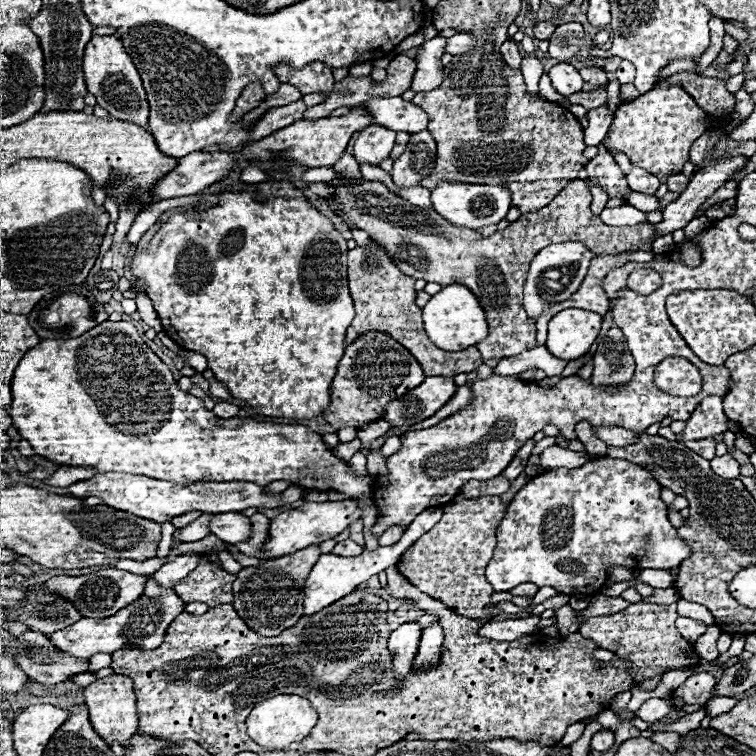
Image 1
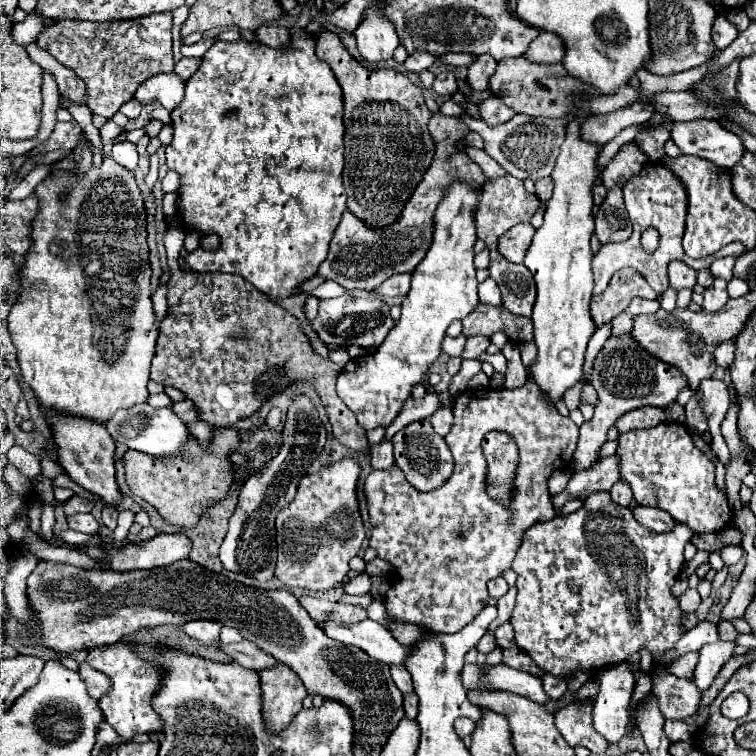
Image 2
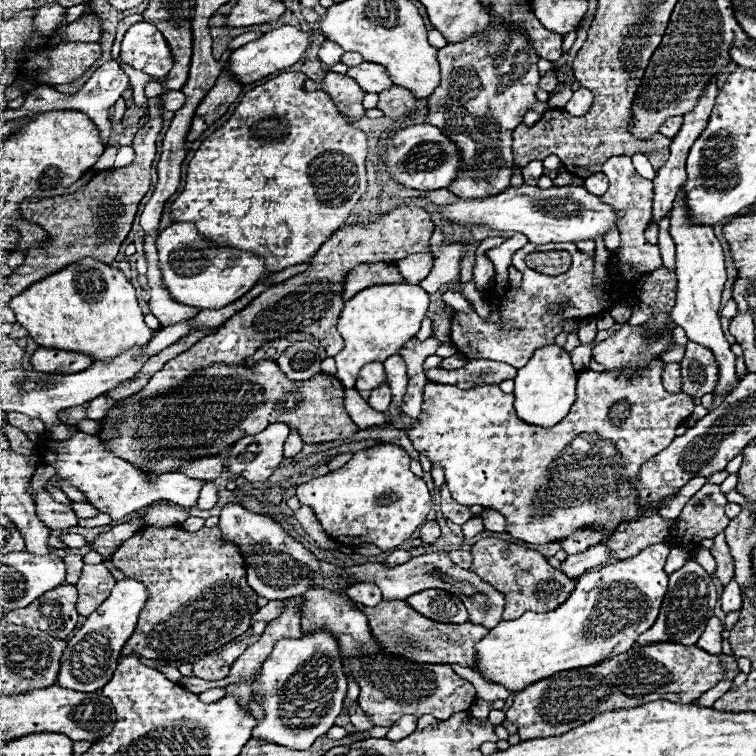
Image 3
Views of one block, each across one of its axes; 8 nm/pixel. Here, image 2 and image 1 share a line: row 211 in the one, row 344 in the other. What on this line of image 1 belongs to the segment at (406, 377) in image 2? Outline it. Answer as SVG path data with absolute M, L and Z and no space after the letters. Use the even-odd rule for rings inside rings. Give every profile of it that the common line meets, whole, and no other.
M452 284L442 288L438 294L430 298L430 302L422 310L424 310L424 326L430 340L442 350L460 352L470 346L476 346L488 336L486 312L482 310L478 298L466 286Z

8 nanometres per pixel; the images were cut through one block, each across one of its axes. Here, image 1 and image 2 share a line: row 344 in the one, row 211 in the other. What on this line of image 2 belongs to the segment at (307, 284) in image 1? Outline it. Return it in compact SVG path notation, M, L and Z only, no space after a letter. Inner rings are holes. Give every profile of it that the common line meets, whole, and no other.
M290 28L290 46L286 50L274 50L260 42L224 42L216 40L212 48L204 54L200 68L192 78L186 82L186 94L178 108L172 110L172 126L174 126L174 140L170 146L166 146L166 164L170 170L180 174L180 202L178 202L178 214L184 228L198 230L200 234L218 234L222 246L214 252L204 252L202 248L190 252L186 256L188 268L194 272L232 272L241 275L246 281L253 284L258 290L262 290L270 300L276 298L288 298L296 286L300 286L304 280L312 278L318 272L318 266L326 260L328 244L334 234L334 228L338 226L338 220L342 218L346 210L346 192L342 186L342 168L344 168L344 133L342 124L342 90L340 84L330 70L326 62L316 58L316 40L312 34L308 34L302 28Z

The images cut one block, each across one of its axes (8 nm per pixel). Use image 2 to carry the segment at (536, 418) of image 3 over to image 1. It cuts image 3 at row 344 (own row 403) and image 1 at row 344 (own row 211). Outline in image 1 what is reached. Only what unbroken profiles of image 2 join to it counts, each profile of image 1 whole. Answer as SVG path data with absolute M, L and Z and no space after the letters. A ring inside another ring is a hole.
M566 308L548 322L546 348L562 360L584 356L600 332L602 316L582 308Z

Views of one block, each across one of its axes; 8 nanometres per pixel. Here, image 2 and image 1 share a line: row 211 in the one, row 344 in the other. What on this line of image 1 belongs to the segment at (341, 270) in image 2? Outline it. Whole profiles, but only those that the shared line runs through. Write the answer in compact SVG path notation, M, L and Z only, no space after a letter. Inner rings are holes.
M370 242L366 248L354 248L348 252L348 284L356 306L356 318L348 326L346 344L350 344L358 334L364 334L366 330L386 332L416 356L426 376L454 378L462 372L474 372L480 364L484 364L476 346L470 346L470 350L462 350L458 354L450 354L446 350L438 350L438 346L430 342L428 334L424 332L422 310L416 306L414 278L402 274L378 244Z

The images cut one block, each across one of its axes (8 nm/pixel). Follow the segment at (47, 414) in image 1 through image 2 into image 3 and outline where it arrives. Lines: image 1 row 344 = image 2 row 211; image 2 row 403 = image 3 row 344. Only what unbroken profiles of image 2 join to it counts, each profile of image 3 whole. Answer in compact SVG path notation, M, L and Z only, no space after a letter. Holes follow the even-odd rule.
M84 258L84 262L66 266L66 270L36 282L18 298L12 298L10 308L38 346L80 352L94 362L112 362L124 350L144 346L154 336L154 330L144 324L134 286L120 270L92 258Z

